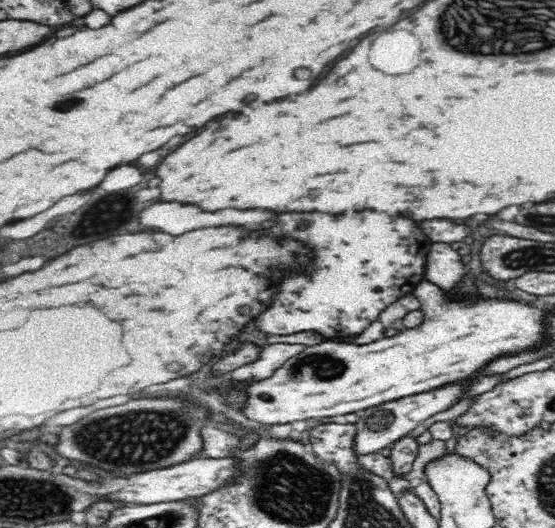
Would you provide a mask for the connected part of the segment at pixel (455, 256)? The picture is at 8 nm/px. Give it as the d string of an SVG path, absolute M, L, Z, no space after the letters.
M437 242L431 244L427 253L424 278L447 291L464 276L463 266L461 257L450 244Z

